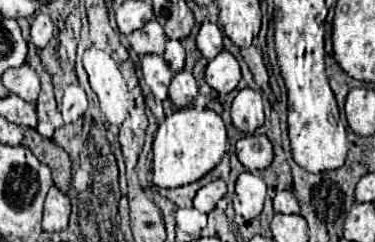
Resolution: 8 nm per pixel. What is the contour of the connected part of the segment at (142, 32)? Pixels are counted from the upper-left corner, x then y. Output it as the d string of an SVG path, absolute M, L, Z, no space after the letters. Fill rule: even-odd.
M151 20L143 28L131 32L127 38L129 38L131 48L139 56L145 56L145 54L163 54L165 52L167 36L165 36L165 32L163 32L163 28L161 28L161 24L157 20Z

